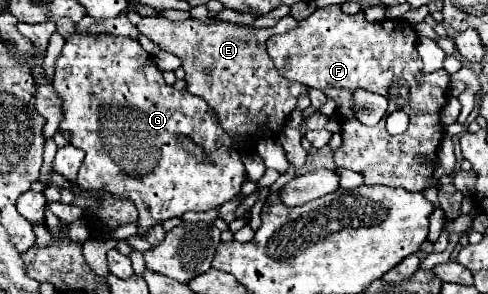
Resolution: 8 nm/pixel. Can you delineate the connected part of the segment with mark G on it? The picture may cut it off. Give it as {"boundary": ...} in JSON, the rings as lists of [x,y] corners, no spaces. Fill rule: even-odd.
{"boundary":[[[79,35],[65,37],[61,55],[55,61],[53,87],[63,99],[63,123],[61,129],[71,133],[71,145],[85,151],[85,161],[79,171],[77,185],[87,191],[107,191],[115,199],[129,199],[139,215],[139,235],[147,235],[151,227],[179,217],[187,211],[209,211],[231,201],[243,181],[245,167],[239,153],[233,149],[231,137],[217,123],[215,111],[191,95],[187,89],[177,91],[167,85],[153,57],[131,37],[115,35]],[[179,137],[189,137],[209,153],[207,159],[197,161],[195,155],[179,145]]]}

